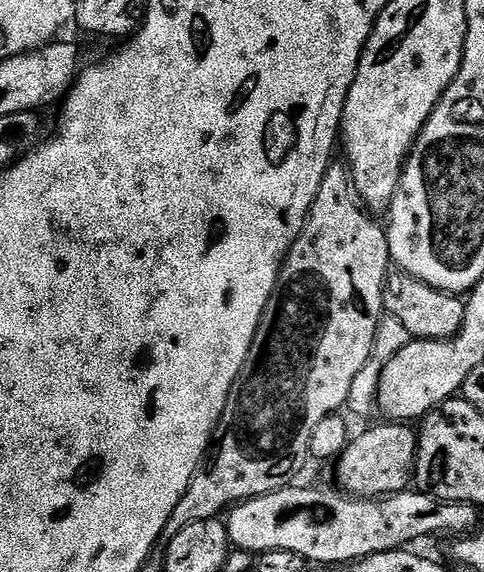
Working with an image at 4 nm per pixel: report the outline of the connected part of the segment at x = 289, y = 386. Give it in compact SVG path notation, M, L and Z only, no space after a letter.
M333 164L329 166L326 176L322 180L322 188L318 188L318 196L314 196L314 204L310 208L306 224L302 228L302 232L296 237L295 244L288 250L283 266L280 267L276 286L272 289L272 295L268 297L264 315L258 324L254 340L250 344L250 352L246 356L242 372L236 377L236 383L232 385L232 391L228 394L228 403L220 417L220 423L216 425L216 433L212 436L212 445L209 446L200 469L193 476L190 488L186 488L186 496L182 496L182 500L178 500L178 508L174 508L174 512L164 529L165 539L178 536L178 532L182 532L182 528L190 528L190 524L198 524L198 520L220 518L237 502L245 502L254 496L262 496L280 490L283 486L293 485L299 479L296 477L303 472L304 465L310 462L308 449L314 428L326 416L343 411L347 407L350 384L354 384L354 376L358 376L359 370L366 364L366 359L370 356L370 348L374 348L374 336L378 332L378 324L381 318L385 317L384 279L390 273L388 235L385 227L381 223L379 226L371 217L375 218L362 205L360 197L357 196L356 190L352 187L352 176L348 172L347 165Z

